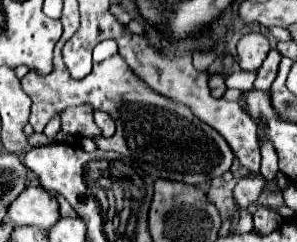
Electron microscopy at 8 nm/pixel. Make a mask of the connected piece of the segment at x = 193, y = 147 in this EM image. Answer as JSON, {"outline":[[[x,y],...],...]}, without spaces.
{"outline":[[[53,50],[52,62],[54,70],[46,78],[32,70],[22,78],[22,88],[32,98],[30,124],[34,132],[42,132],[48,120],[64,108],[90,104],[96,110],[108,112],[116,122],[116,134],[112,138],[100,138],[98,148],[116,150],[122,156],[132,158],[152,178],[202,184],[212,178],[220,178],[230,170],[234,152],[228,142],[214,128],[200,122],[188,106],[154,92],[146,82],[134,76],[120,54],[96,64],[82,80],[70,78],[62,50],[61,53],[54,53]]]}

